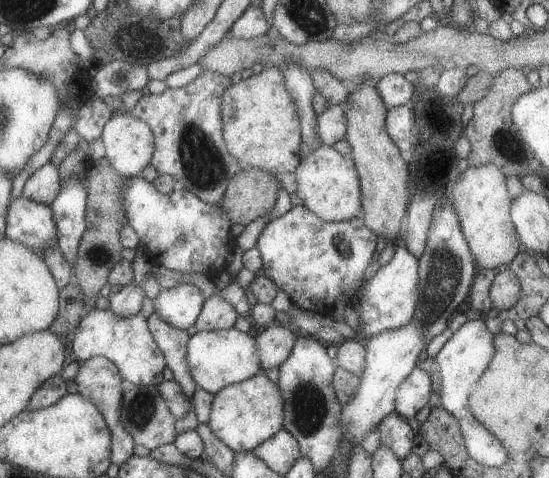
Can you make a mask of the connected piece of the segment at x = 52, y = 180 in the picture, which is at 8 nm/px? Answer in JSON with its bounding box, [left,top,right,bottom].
[22,163,59,206]

